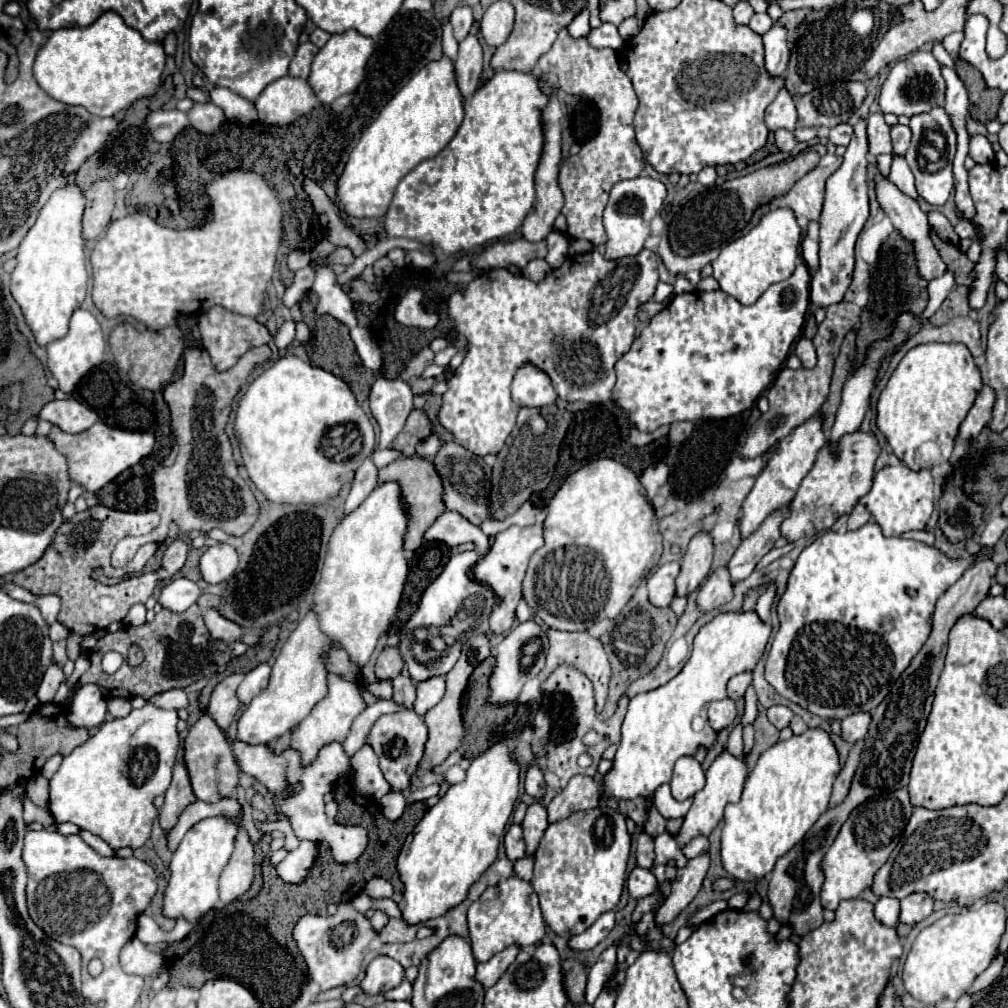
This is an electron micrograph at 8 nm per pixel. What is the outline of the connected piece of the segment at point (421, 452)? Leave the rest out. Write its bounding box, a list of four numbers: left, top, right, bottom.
[416,434,444,458]

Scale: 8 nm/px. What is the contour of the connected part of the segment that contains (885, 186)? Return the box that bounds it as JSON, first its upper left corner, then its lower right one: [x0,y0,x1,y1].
[868,160,948,282]

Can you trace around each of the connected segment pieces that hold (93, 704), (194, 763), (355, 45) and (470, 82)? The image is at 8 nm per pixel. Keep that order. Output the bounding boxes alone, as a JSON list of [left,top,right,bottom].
[[68,684,106,730],[184,712,238,802],[308,30,376,104],[454,22,482,100]]

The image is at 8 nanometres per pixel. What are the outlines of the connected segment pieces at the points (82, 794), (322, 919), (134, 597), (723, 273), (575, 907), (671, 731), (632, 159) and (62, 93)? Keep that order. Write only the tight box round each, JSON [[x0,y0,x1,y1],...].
[[48,702,180,848],[294,902,378,990],[14,504,188,634],[712,208,802,304],[532,810,630,940],[600,612,770,801],[537,28,644,244],[34,12,164,116]]

